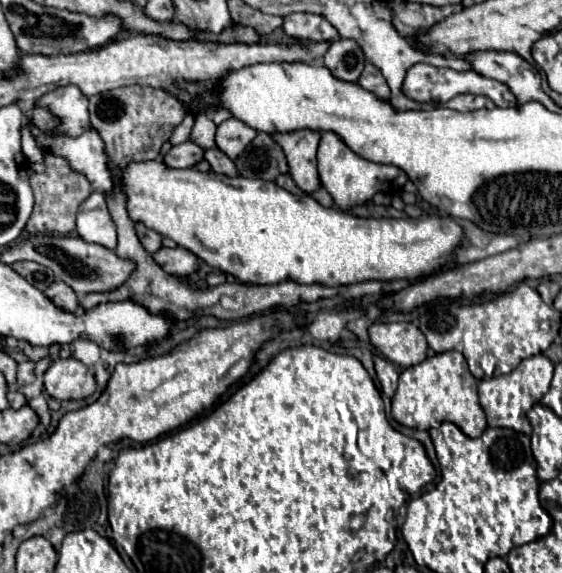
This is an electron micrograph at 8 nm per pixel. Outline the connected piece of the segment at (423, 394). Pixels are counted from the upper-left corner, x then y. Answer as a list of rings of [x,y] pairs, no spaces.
[[[446,351],[424,359],[400,373],[398,391],[392,397],[392,417],[419,430],[439,428],[443,421],[456,423],[468,437],[480,437],[488,427],[486,415],[478,403],[478,381],[470,373],[462,353]]]

